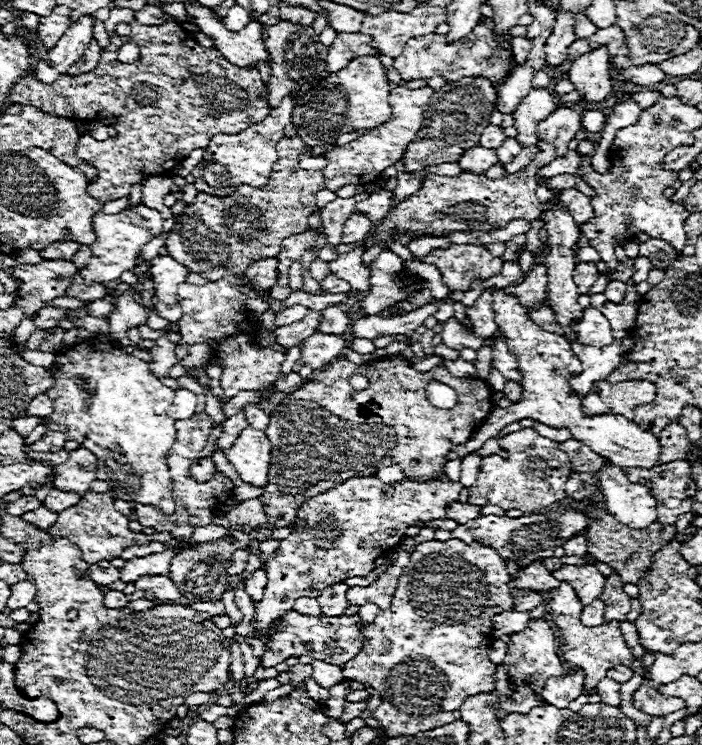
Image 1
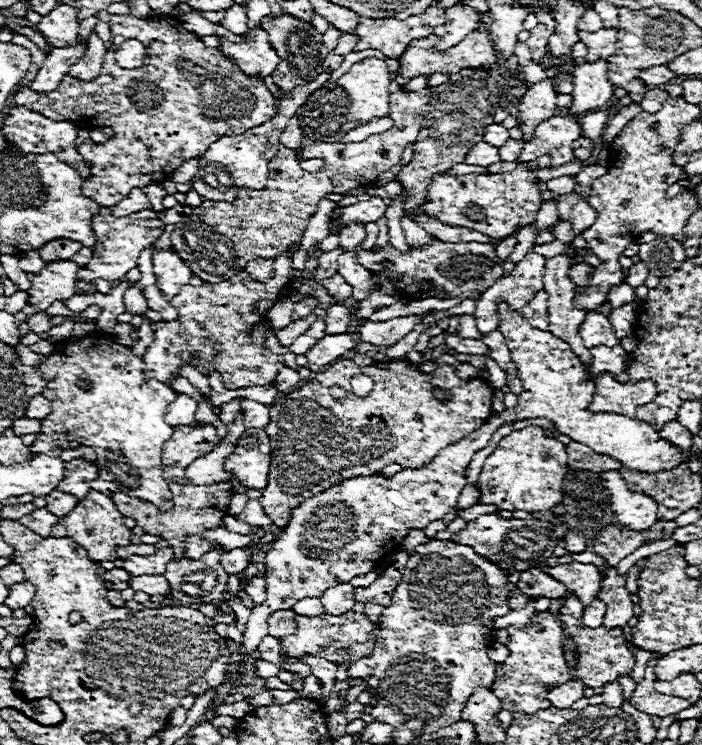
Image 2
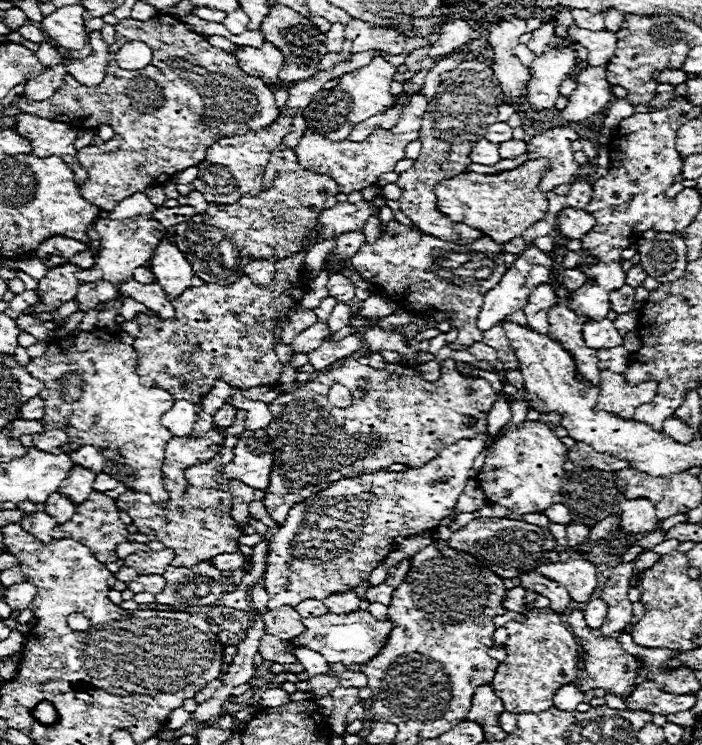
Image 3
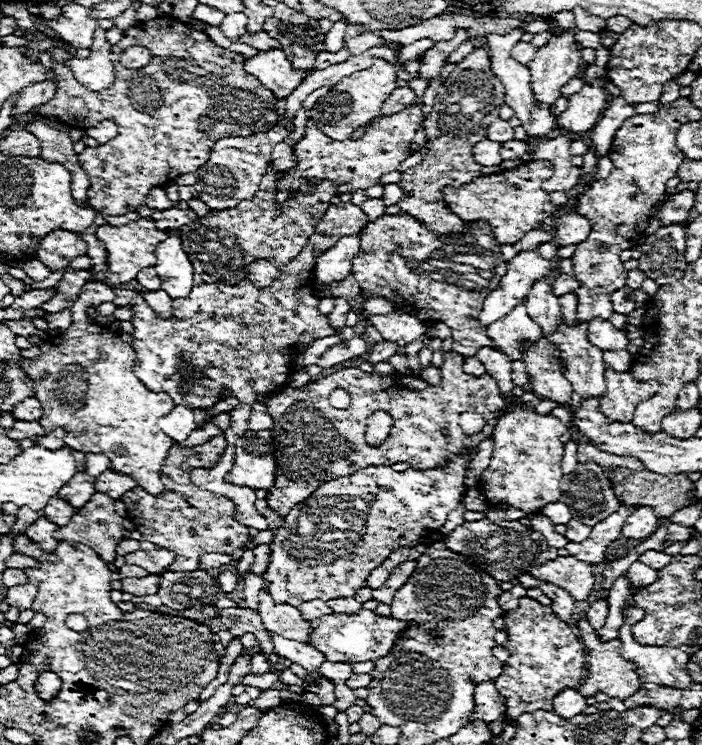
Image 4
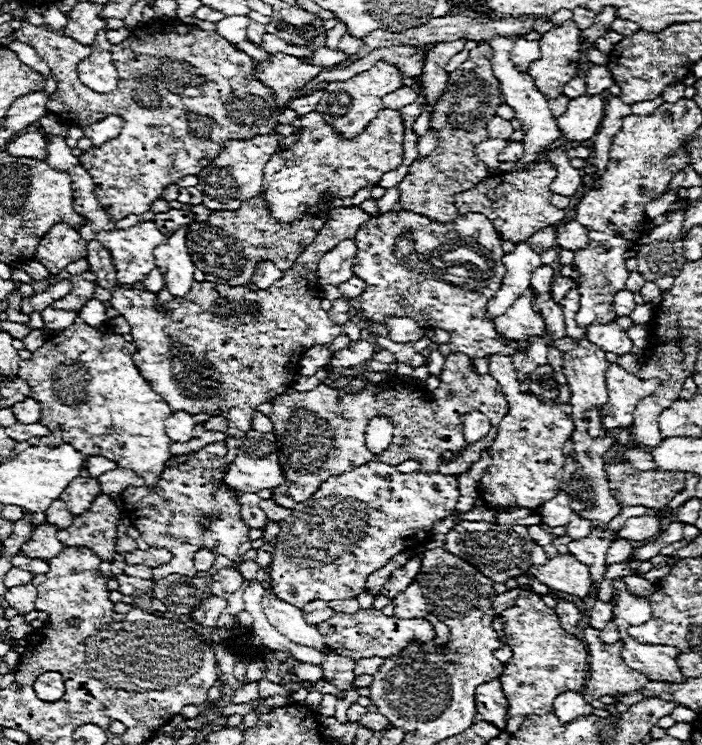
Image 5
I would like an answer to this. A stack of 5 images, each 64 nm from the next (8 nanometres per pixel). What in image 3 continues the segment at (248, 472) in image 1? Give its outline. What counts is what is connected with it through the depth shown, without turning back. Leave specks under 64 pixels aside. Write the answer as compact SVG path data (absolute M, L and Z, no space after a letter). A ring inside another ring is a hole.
M246 430L236 442L234 462L224 468L224 478L238 480L254 490L266 490L272 464L272 448L266 430Z

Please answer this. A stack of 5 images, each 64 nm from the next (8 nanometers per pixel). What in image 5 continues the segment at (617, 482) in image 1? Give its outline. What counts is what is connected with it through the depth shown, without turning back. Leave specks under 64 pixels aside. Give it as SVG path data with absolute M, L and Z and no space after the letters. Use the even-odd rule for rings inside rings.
M634 516L624 522L618 536L632 542L644 542L660 534L660 522L662 520L658 516Z

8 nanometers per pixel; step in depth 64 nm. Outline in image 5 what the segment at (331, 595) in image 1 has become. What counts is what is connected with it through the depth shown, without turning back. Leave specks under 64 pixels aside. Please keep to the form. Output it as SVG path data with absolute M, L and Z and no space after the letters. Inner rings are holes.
M346 598L346 600L332 600L328 604L334 612L358 612L360 606L358 606L358 600L356 598Z

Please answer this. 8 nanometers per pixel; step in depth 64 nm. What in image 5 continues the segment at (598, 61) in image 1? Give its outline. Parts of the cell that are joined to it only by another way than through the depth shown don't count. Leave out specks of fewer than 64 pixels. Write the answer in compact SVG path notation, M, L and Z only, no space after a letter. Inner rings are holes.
M600 96L572 98L568 110L558 118L562 136L570 142L588 142L596 134L604 116L604 102Z

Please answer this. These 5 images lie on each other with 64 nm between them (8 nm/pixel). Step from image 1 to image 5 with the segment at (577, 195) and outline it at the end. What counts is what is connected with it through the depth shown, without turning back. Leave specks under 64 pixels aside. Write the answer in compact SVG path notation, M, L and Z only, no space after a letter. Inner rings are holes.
M568 220L556 226L556 244L562 250L580 250L588 244L588 230L576 220Z

